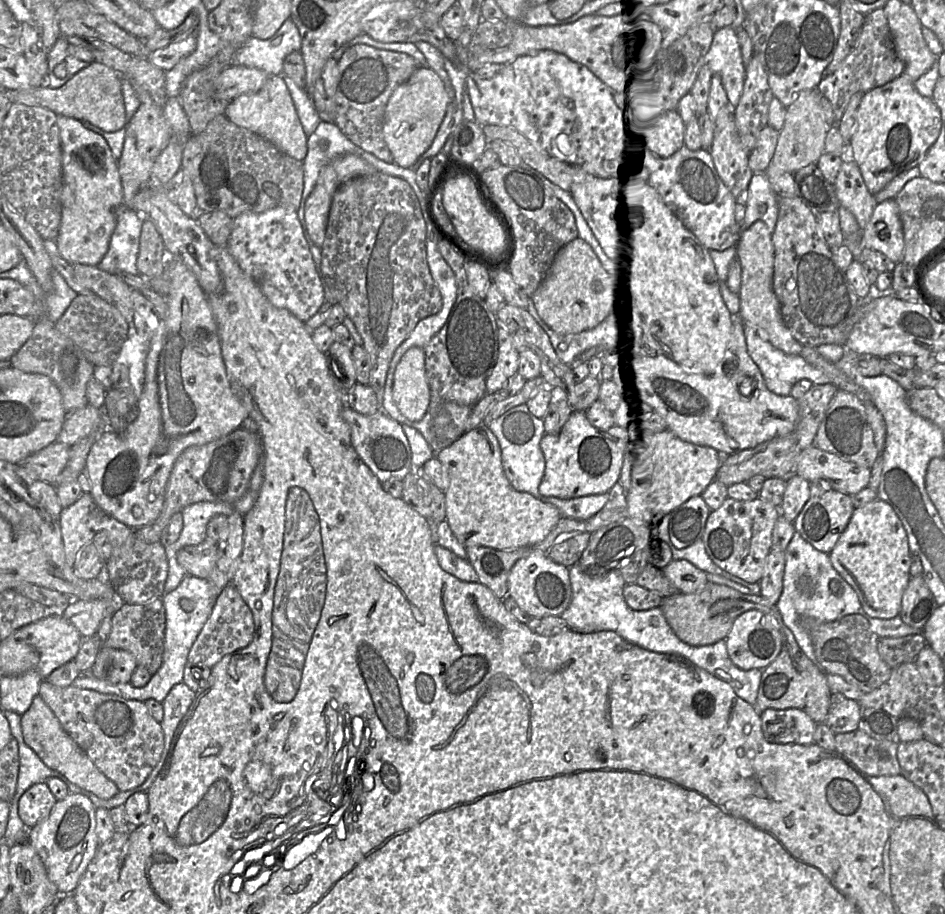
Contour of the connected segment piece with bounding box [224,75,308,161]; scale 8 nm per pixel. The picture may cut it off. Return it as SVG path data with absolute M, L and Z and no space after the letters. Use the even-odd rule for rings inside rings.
M282 75L269 76L257 92L242 94L231 100L224 116L236 125L266 138L284 154L300 161L305 159L308 137Z

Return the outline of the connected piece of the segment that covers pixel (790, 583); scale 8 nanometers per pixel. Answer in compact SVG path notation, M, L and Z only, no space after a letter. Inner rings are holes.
M797 531L785 550L783 590L776 603L784 623L793 633L802 652L812 661L816 656L808 631L802 625L803 618L815 618L821 622L835 621L850 614L863 615L874 633L883 637L904 637L921 633L923 630L907 625L898 615L892 619L869 616L861 606L857 593L833 567L829 554L815 549Z

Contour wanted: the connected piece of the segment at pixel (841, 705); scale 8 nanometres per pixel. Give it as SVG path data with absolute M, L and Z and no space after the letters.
M832 693L826 724L833 734L852 732L858 729L862 707L856 700L841 693Z

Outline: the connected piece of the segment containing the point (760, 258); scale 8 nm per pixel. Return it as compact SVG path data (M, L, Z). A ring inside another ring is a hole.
M757 220L749 228L741 230L736 247L741 266L741 287L738 293L741 319L757 328L774 347L785 354L800 355L803 345L793 337L786 326L774 292L774 250L767 225Z

